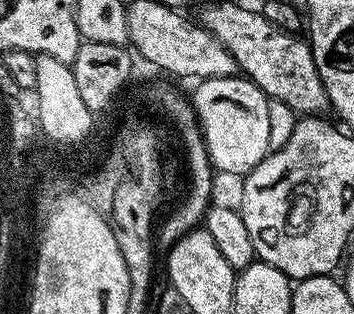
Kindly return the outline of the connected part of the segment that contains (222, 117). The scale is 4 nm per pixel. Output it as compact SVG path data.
M245 75L207 77L195 85L198 86L192 92L193 105L213 168L219 174L252 172L271 152L268 139L270 98Z

